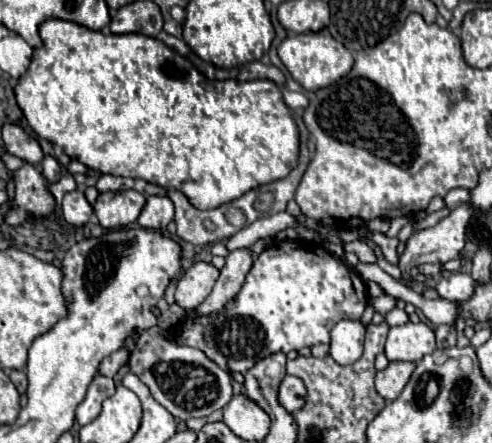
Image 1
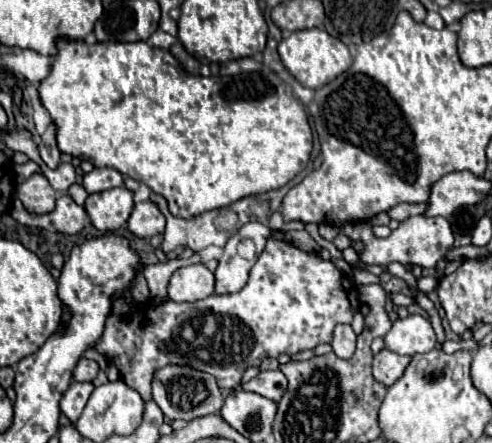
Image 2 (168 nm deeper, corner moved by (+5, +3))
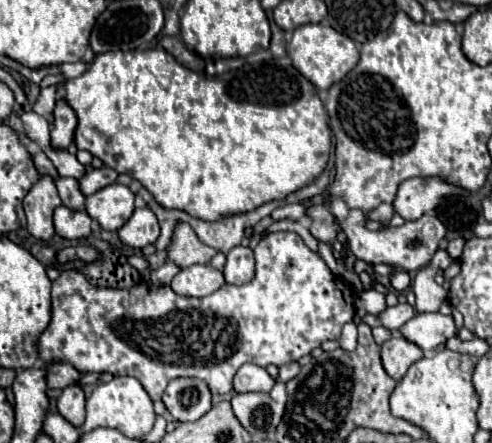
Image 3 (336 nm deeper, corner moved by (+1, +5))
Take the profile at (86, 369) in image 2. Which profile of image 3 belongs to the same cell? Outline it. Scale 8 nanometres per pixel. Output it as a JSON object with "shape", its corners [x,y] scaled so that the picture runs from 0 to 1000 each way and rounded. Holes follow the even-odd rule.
{"shape":[[[108,819],[96,828],[91,860],[96,860],[100,878],[132,878],[144,865],[152,865],[161,851],[165,847],[148,828],[140,828],[136,819]]]}

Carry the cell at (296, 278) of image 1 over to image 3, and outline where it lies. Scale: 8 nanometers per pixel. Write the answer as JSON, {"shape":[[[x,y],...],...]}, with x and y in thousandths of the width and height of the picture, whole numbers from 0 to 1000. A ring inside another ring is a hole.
{"shape":[[[547,526],[518,558],[518,589],[522,612],[514,634],[498,643],[457,639],[449,652],[409,675],[368,670],[343,643],[315,648],[303,630],[262,652],[193,648],[157,607],[128,612],[108,634],[104,729],[75,770],[79,815],[100,824],[140,819],[165,847],[266,847],[287,860],[311,905],[323,905],[335,874],[356,851],[396,851],[417,860],[433,892],[465,892],[474,883],[474,847],[494,819],[571,828],[652,783],[665,765],[689,765],[693,738],[722,711],[722,661],[673,616],[661,589],[636,571],[604,526]]]}

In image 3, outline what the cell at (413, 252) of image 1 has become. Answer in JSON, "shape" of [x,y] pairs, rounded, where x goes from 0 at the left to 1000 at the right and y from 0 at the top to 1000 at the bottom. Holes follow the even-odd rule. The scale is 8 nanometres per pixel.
{"shape":[[[717,472],[709,490],[693,503],[693,512],[709,540],[709,562],[726,585],[750,598],[783,594],[795,603],[815,603],[823,612],[848,612],[872,598],[880,571],[888,567],[892,544],[904,535],[904,512],[884,485],[860,485],[843,499],[827,499],[815,512],[783,512],[774,521],[750,521],[742,517],[742,481]]]}

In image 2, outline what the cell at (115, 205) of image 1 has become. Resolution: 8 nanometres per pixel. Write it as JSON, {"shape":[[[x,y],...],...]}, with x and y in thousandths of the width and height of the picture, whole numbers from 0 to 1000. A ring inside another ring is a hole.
{"shape":[[[258,422],[189,436],[173,454],[173,476],[201,521],[234,521],[258,503],[270,476],[270,436]]]}

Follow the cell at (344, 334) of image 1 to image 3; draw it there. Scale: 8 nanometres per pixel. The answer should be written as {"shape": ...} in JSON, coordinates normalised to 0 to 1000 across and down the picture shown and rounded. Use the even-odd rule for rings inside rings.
{"shape":[[[705,729],[697,738],[697,752],[689,761],[689,779],[701,792],[722,792],[722,783],[726,783],[726,738],[722,738],[722,729]]]}

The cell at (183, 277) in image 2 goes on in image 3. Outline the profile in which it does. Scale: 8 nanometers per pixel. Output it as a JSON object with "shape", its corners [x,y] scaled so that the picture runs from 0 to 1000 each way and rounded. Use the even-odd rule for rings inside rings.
{"shape":[[[388,598],[352,625],[348,652],[372,670],[417,670],[441,657],[453,639],[453,616],[429,598]]]}

